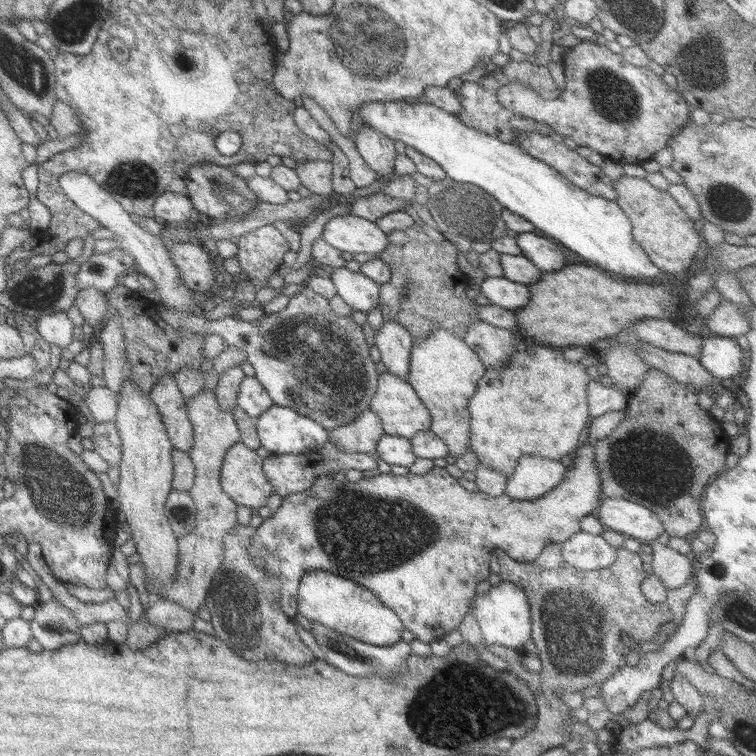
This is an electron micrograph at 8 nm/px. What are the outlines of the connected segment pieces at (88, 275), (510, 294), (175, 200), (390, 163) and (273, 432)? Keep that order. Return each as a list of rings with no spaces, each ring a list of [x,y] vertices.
[[[120,248],[106,254],[94,254],[86,262],[80,262],[77,285],[79,290],[94,287],[106,292],[120,284],[120,278],[134,271],[134,266],[134,257]]]
[[[503,276],[486,277],[480,282],[480,292],[489,300],[490,305],[516,311],[530,302],[531,292],[527,285],[512,282]]]
[[[176,192],[160,194],[153,205],[155,220],[170,226],[187,225],[192,210],[194,210],[192,202],[187,196]]]
[[[365,124],[359,127],[353,140],[366,165],[381,178],[391,179],[394,174],[394,160],[398,155],[394,140],[382,136]]]
[[[274,404],[257,418],[256,428],[262,448],[271,455],[296,455],[318,451],[329,440],[329,431],[319,422],[306,415],[298,414],[295,410]]]

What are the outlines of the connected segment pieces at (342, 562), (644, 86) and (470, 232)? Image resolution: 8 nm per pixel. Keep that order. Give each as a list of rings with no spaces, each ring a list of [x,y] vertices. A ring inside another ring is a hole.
[[[622,409],[591,419],[578,449],[578,458],[564,473],[562,482],[536,500],[514,500],[505,492],[497,497],[482,492],[473,493],[462,487],[444,467],[434,466],[422,475],[380,473],[357,482],[337,481],[330,475],[324,475],[318,477],[308,490],[282,499],[276,512],[255,528],[249,551],[259,567],[279,578],[282,584],[281,609],[289,617],[295,617],[297,613],[299,581],[309,572],[323,570],[353,580],[373,592],[384,606],[390,607],[401,618],[406,630],[430,645],[433,641],[442,640],[447,632],[458,629],[464,616],[470,612],[471,602],[477,596],[478,582],[490,578],[489,559],[494,549],[503,550],[516,562],[529,563],[545,545],[566,542],[581,530],[582,518],[595,513],[604,497],[599,470],[595,466],[594,443],[614,432],[628,415],[627,410]]]
[[[600,39],[581,41],[568,48],[563,56],[563,64],[566,87],[558,100],[546,101],[530,87],[514,81],[498,89],[497,97],[502,106],[511,114],[546,123],[560,136],[596,151],[618,166],[640,165],[652,159],[653,154],[668,147],[669,140],[691,120],[692,110],[682,95],[671,89],[648,66],[632,66],[621,54],[610,51]]]
[[[444,178],[440,181],[433,181],[432,184],[426,186],[426,190],[428,202],[425,206],[433,219],[437,223],[442,223],[445,228],[459,233],[466,240],[492,245],[494,240],[507,236],[507,227],[500,218],[505,209],[477,186]]]

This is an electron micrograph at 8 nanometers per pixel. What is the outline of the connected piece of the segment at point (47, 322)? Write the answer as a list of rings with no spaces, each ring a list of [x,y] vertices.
[[[67,312],[48,314],[33,321],[36,330],[48,344],[65,348],[75,340],[74,324],[66,316]]]

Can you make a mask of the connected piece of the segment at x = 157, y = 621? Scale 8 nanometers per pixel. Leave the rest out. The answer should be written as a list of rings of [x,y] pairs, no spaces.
[[[158,598],[151,599],[148,609],[144,611],[143,616],[146,618],[146,620],[148,620],[148,622],[150,622],[150,624],[154,624],[154,626],[158,626],[160,630],[163,630],[163,634],[184,634],[194,631],[193,624],[195,615],[171,600]]]

